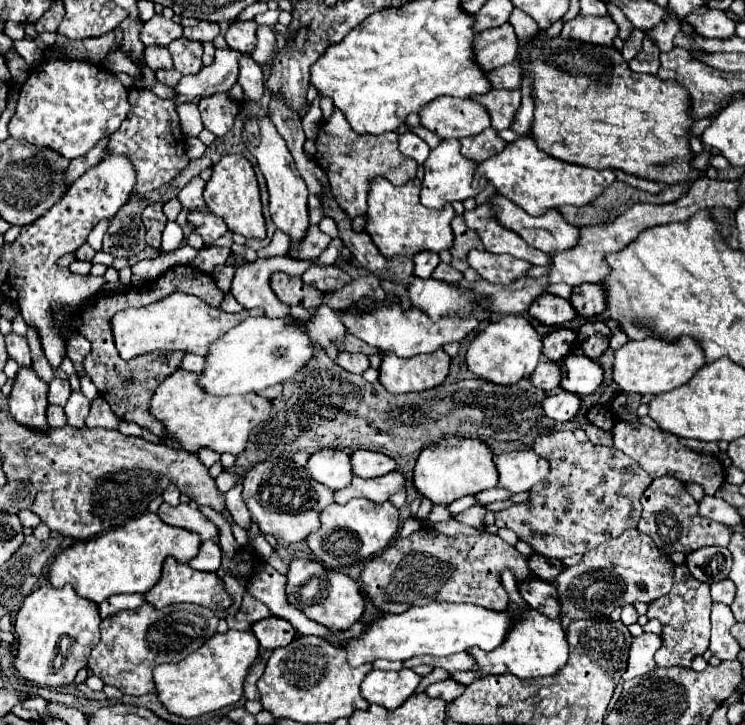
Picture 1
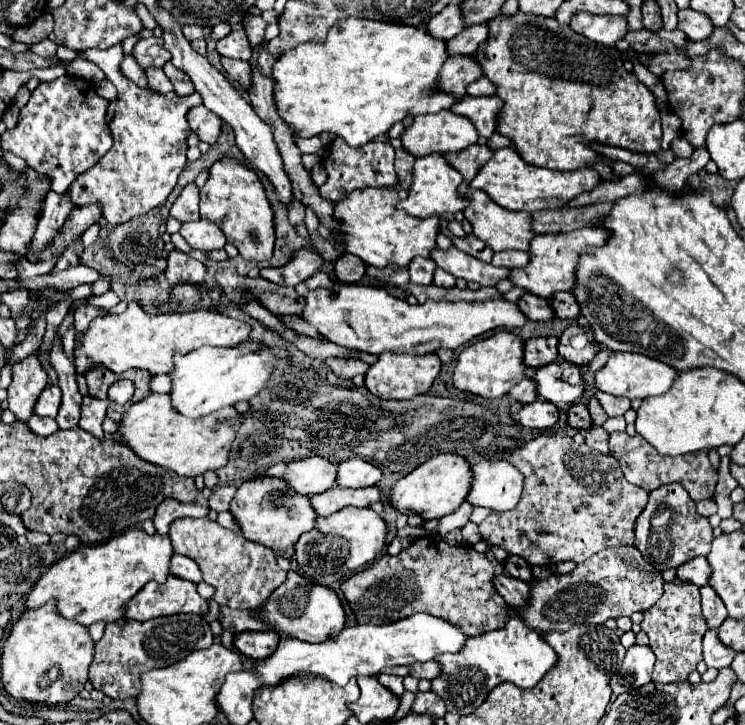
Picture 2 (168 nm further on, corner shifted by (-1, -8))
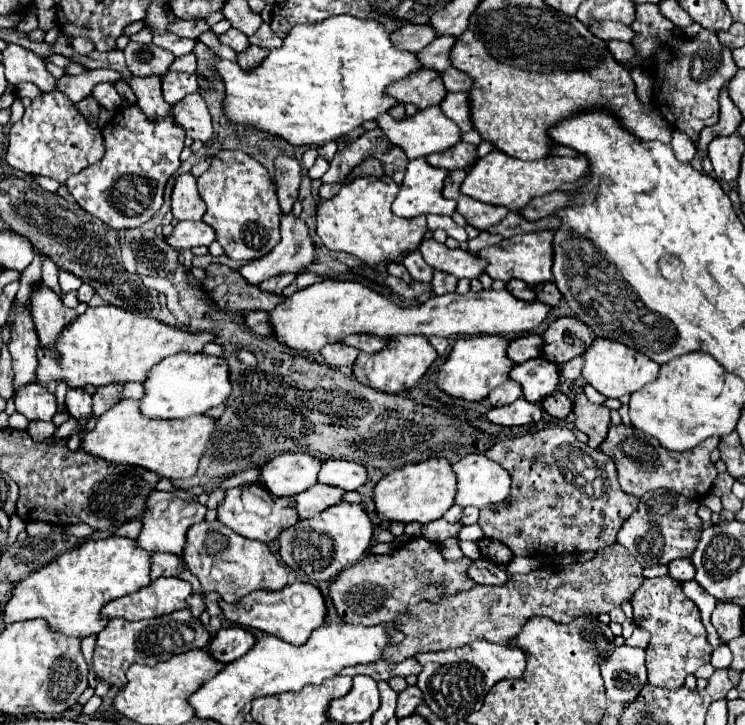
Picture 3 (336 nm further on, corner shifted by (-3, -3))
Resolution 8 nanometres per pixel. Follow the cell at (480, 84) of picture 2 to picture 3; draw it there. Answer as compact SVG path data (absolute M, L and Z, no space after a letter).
M448 68L446 72L442 72L442 76L444 76L444 84L446 84L446 90L450 90L450 92L458 92L458 90L462 90L462 92L468 92L470 88L472 88L472 84L474 84L474 80L470 78L470 76L466 76L466 74L462 74L458 68Z

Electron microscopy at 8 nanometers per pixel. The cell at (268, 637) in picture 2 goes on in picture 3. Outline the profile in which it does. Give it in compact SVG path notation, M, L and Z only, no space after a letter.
M232 626L232 628L222 628L216 638L210 642L210 652L214 652L216 660L222 660L224 664L238 660L244 656L250 648L254 648L254 634L248 632L246 628Z

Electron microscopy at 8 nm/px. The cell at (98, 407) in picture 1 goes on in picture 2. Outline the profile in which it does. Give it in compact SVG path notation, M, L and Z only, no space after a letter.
M84 397L82 399L82 413L80 413L78 427L100 439L104 435L102 433L102 421L106 417L106 407L108 407L108 401Z

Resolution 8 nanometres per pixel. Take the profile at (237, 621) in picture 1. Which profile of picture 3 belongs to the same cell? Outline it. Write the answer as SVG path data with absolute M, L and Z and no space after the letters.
M206 594L206 596L204 596L206 610L208 610L210 616L222 616L222 614L220 614L220 610L222 610L222 608L220 608L220 600L222 600L222 598L220 598L218 594Z

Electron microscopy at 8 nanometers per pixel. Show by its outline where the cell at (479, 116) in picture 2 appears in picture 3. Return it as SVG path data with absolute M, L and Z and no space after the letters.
M452 92L452 94L448 94L442 100L440 108L442 108L442 112L448 118L452 118L462 128L462 132L470 132L474 128L474 122L472 122L472 106L470 106L468 92Z

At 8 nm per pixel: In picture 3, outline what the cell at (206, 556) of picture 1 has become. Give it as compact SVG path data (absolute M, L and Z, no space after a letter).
M158 552L152 560L152 580L160 576L180 576L184 570L188 570L188 564L182 556L174 556L170 552Z

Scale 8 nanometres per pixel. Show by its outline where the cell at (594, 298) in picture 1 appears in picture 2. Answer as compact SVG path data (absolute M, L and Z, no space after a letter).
M554 293L550 299L552 311L560 319L574 319L580 315L580 305L572 293Z

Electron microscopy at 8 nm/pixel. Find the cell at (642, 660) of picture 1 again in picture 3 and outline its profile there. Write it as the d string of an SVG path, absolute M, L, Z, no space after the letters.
M620 646L602 664L602 678L606 684L606 696L614 702L630 702L642 686L648 682L644 648Z

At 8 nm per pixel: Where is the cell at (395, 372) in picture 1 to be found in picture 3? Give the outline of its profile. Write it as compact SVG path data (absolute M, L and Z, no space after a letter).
M398 336L398 340L390 340L386 348L382 348L378 354L360 354L354 362L354 378L370 388L378 388L382 392L400 394L410 388L414 388L420 378L426 374L430 364L436 360L436 350L430 346L430 342L422 336Z

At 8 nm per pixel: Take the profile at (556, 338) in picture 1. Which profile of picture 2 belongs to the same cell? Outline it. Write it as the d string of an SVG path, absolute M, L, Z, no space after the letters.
M534 337L524 341L524 365L542 367L556 361L558 339L556 337Z

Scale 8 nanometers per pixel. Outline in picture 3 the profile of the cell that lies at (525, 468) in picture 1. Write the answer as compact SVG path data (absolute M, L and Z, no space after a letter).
M468 454L460 462L452 464L458 476L456 504L462 508L502 502L510 496L512 478L498 462L486 458L484 454Z

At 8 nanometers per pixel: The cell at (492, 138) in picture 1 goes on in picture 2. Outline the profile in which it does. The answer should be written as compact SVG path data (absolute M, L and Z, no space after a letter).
M470 145L468 149L456 151L456 153L446 153L444 159L462 173L462 177L466 179L466 183L470 183L476 173L480 171L480 167L492 157L492 151L486 145Z

